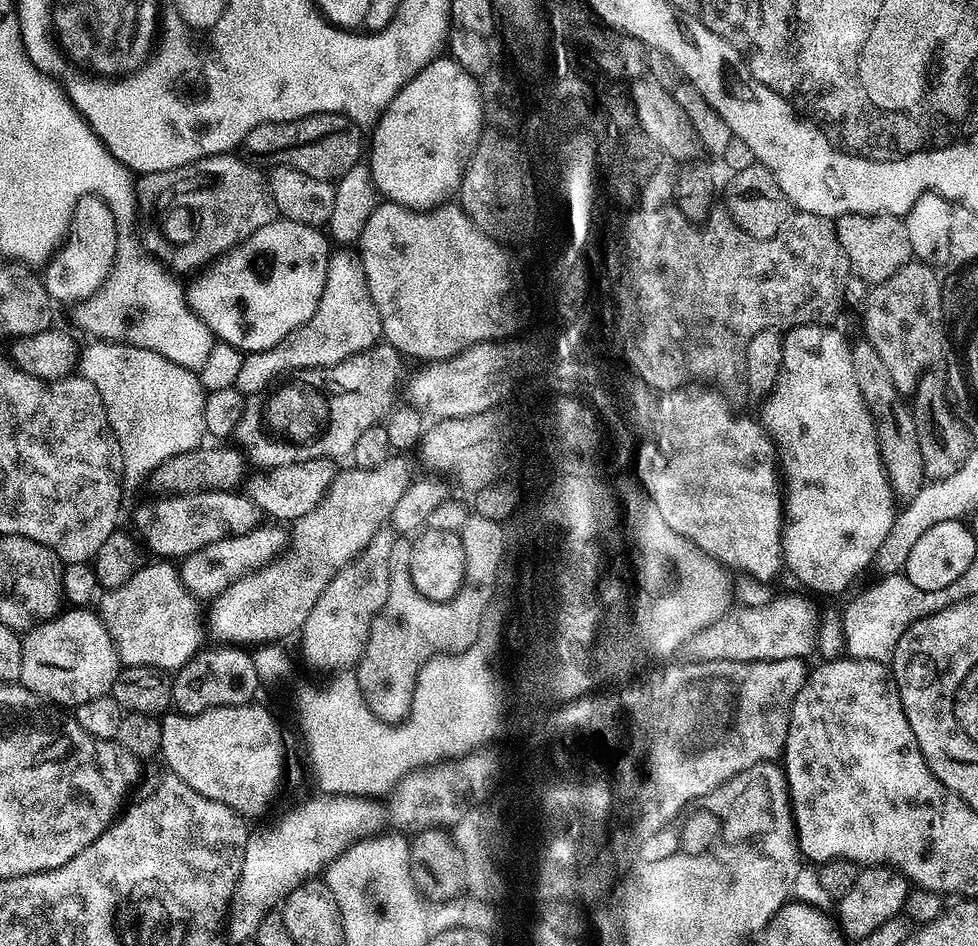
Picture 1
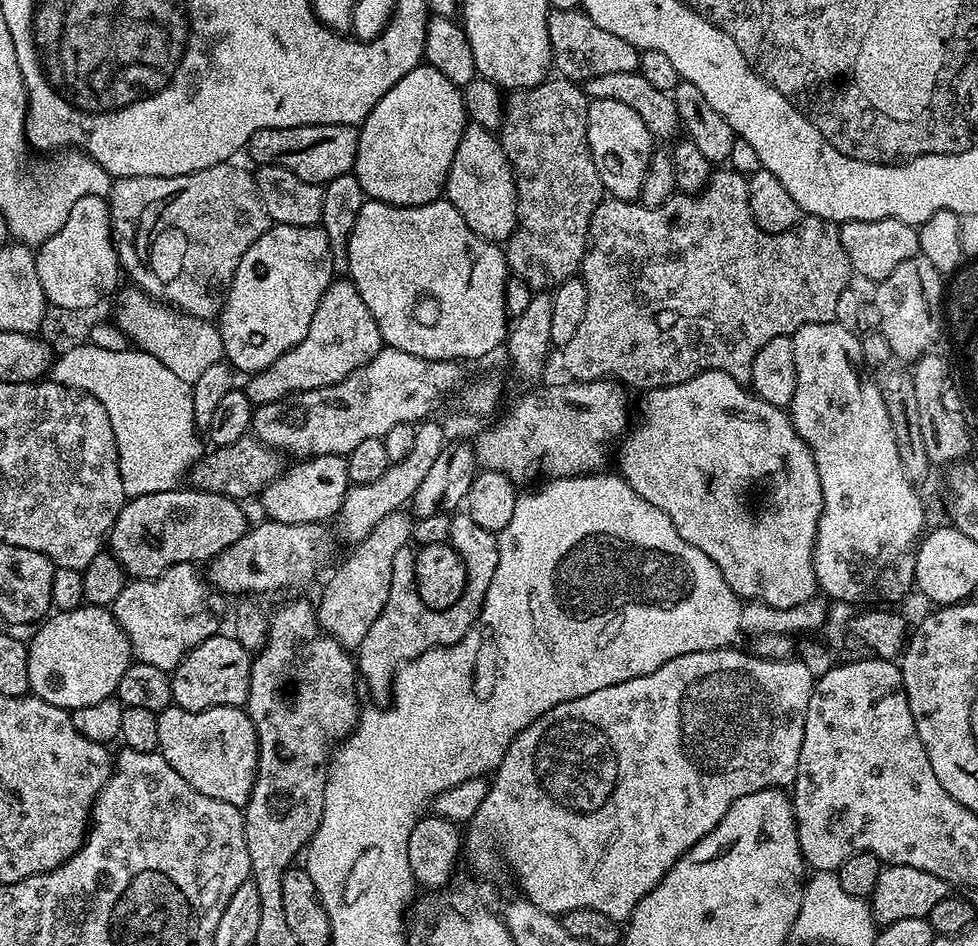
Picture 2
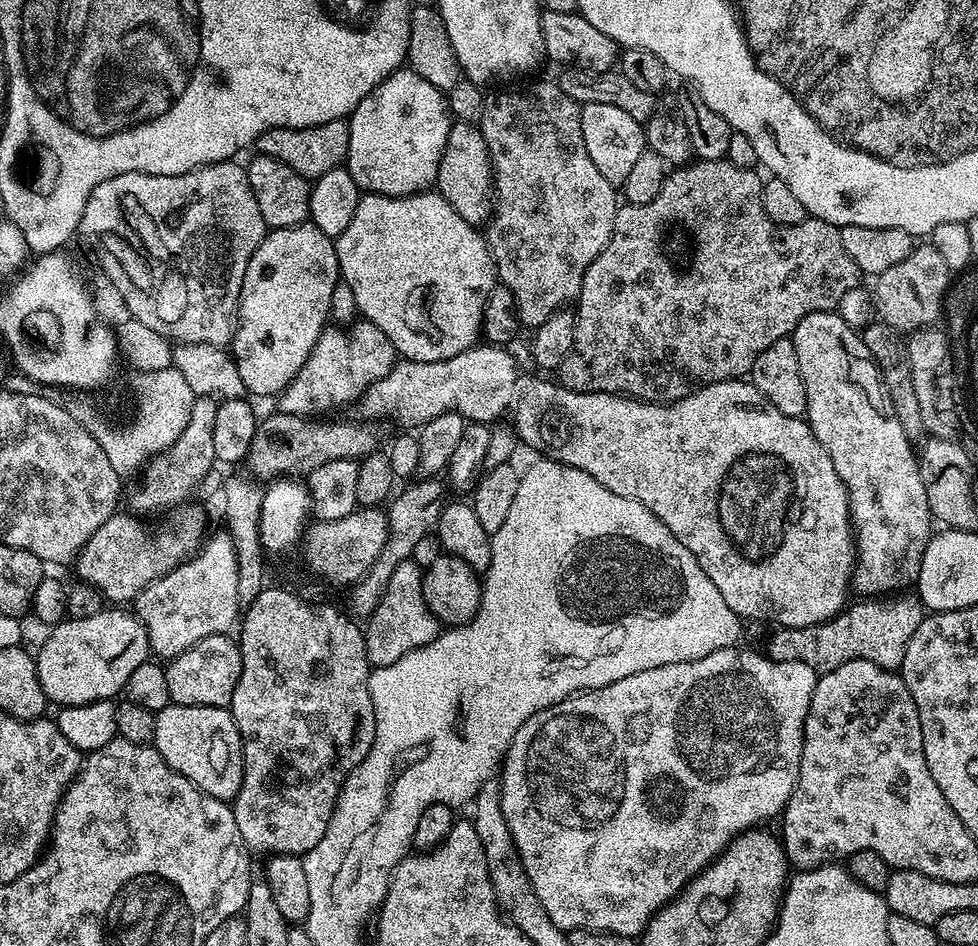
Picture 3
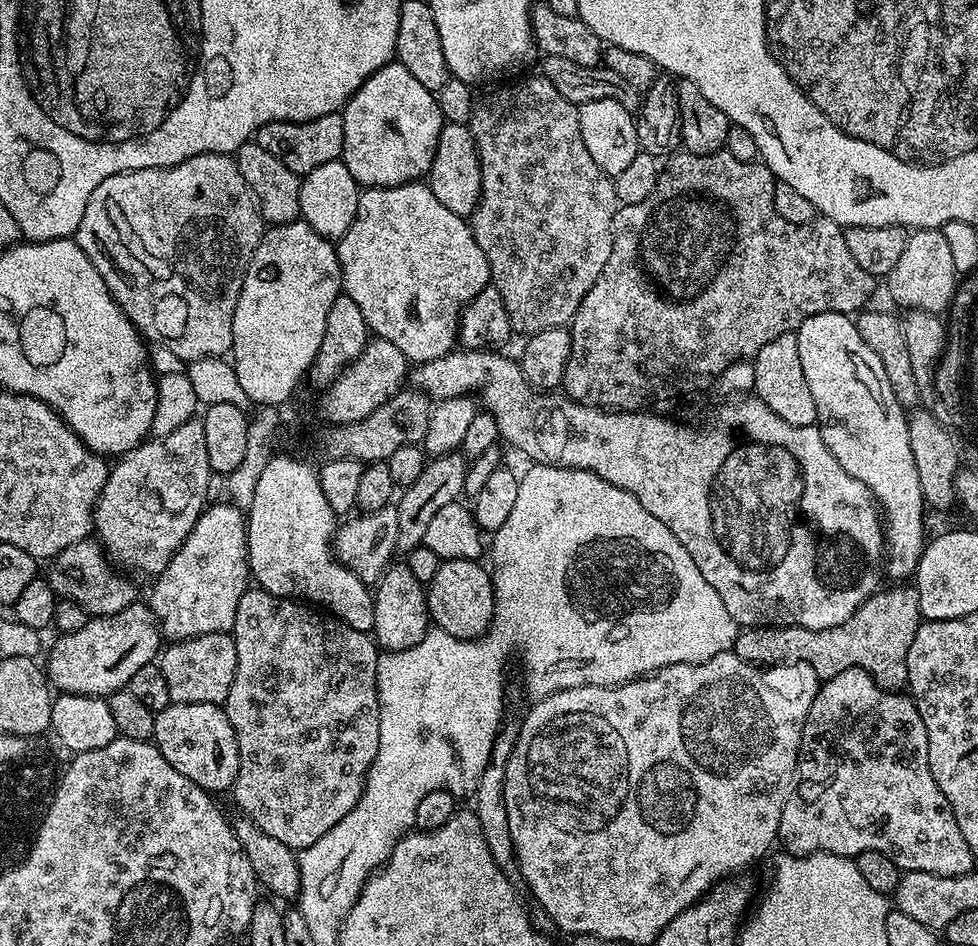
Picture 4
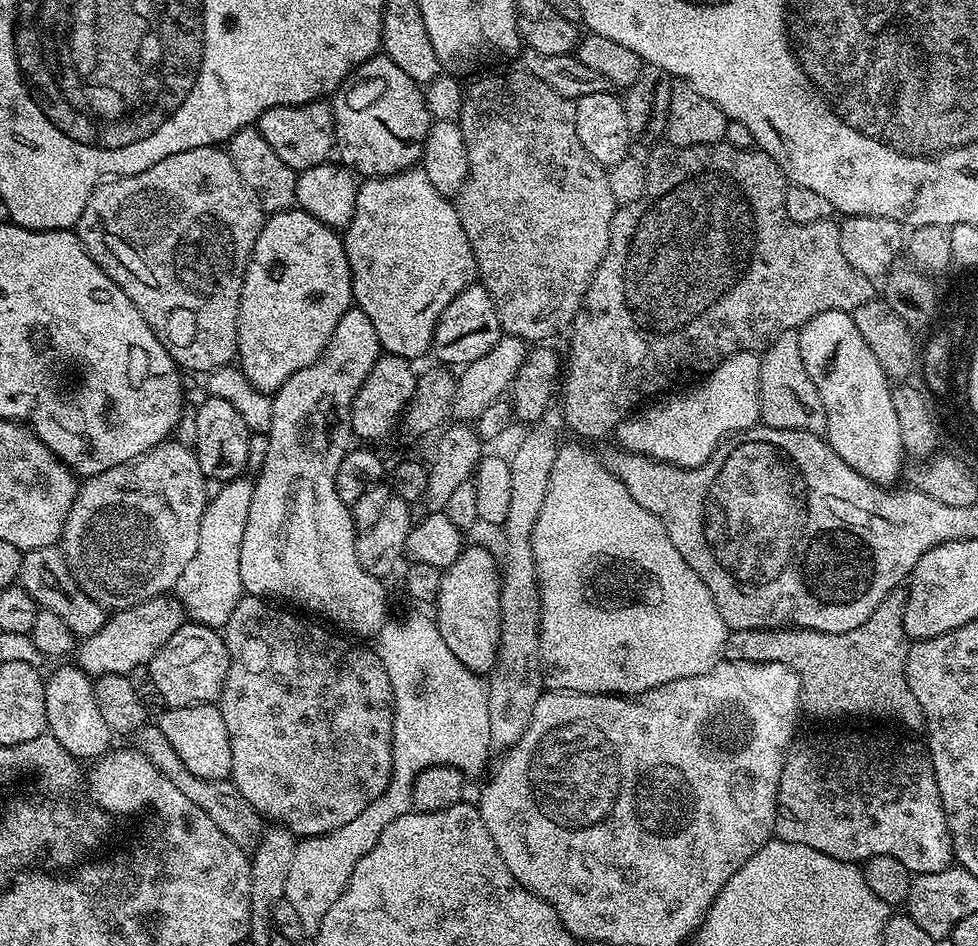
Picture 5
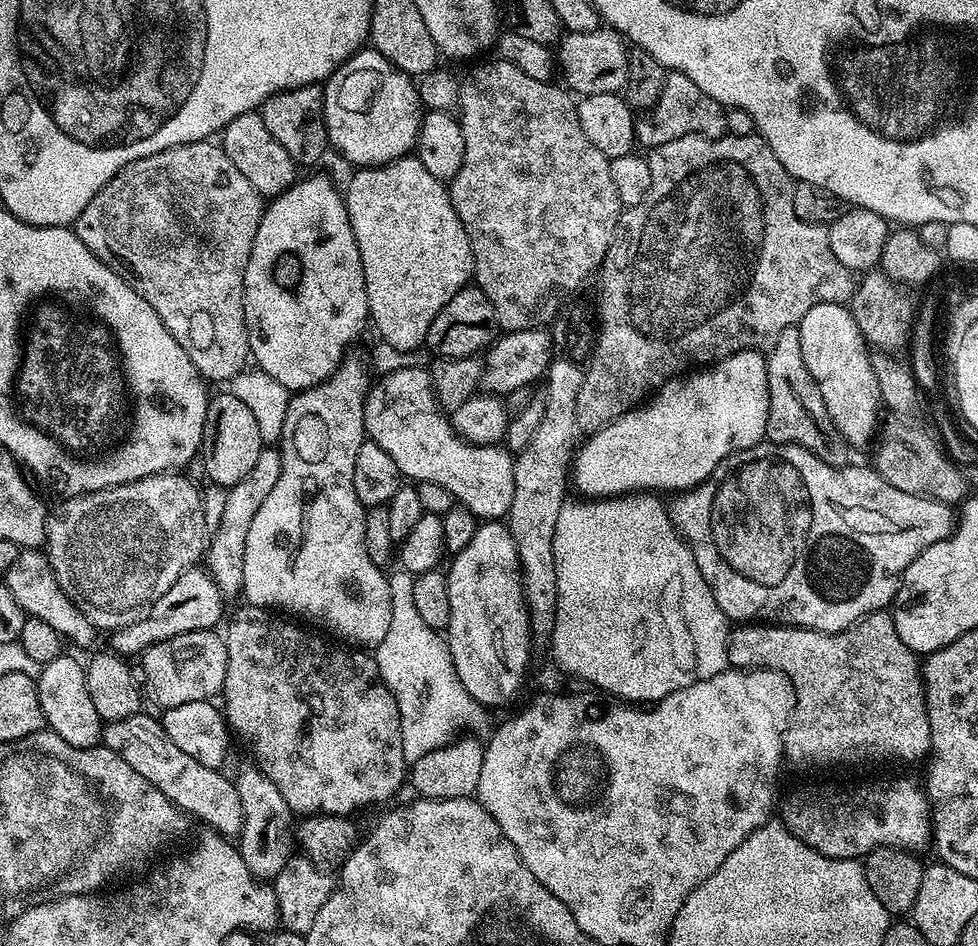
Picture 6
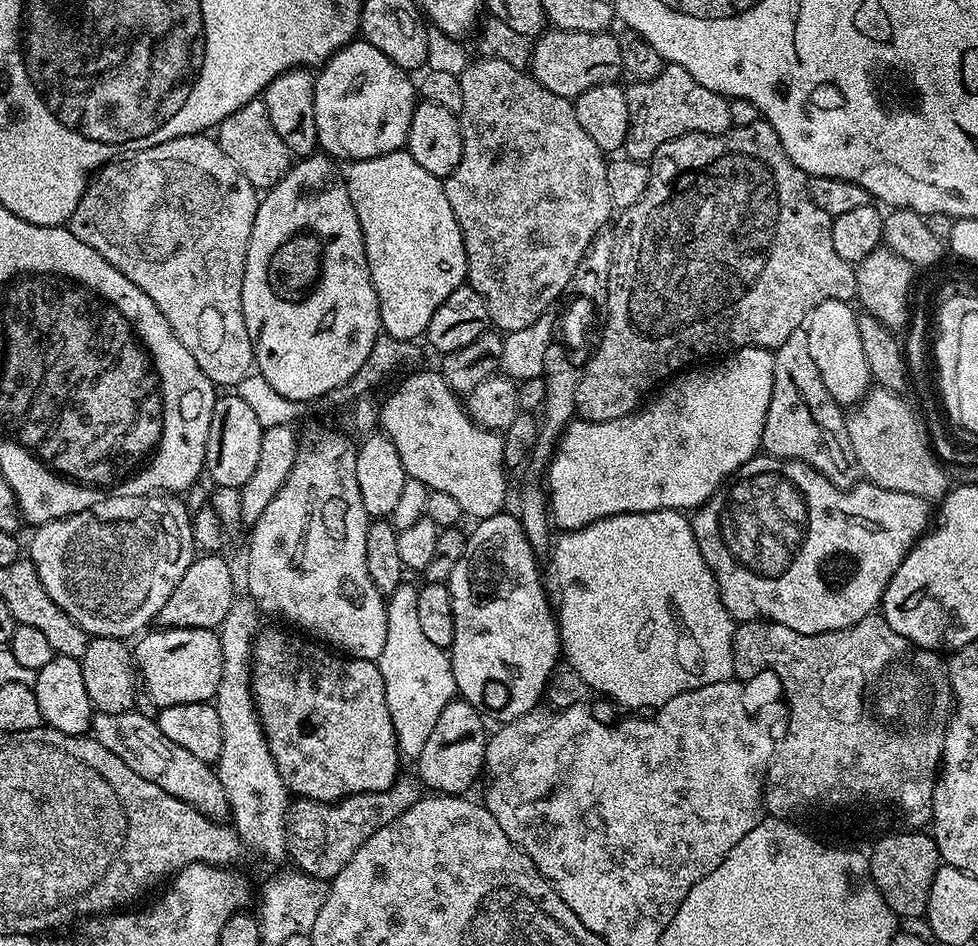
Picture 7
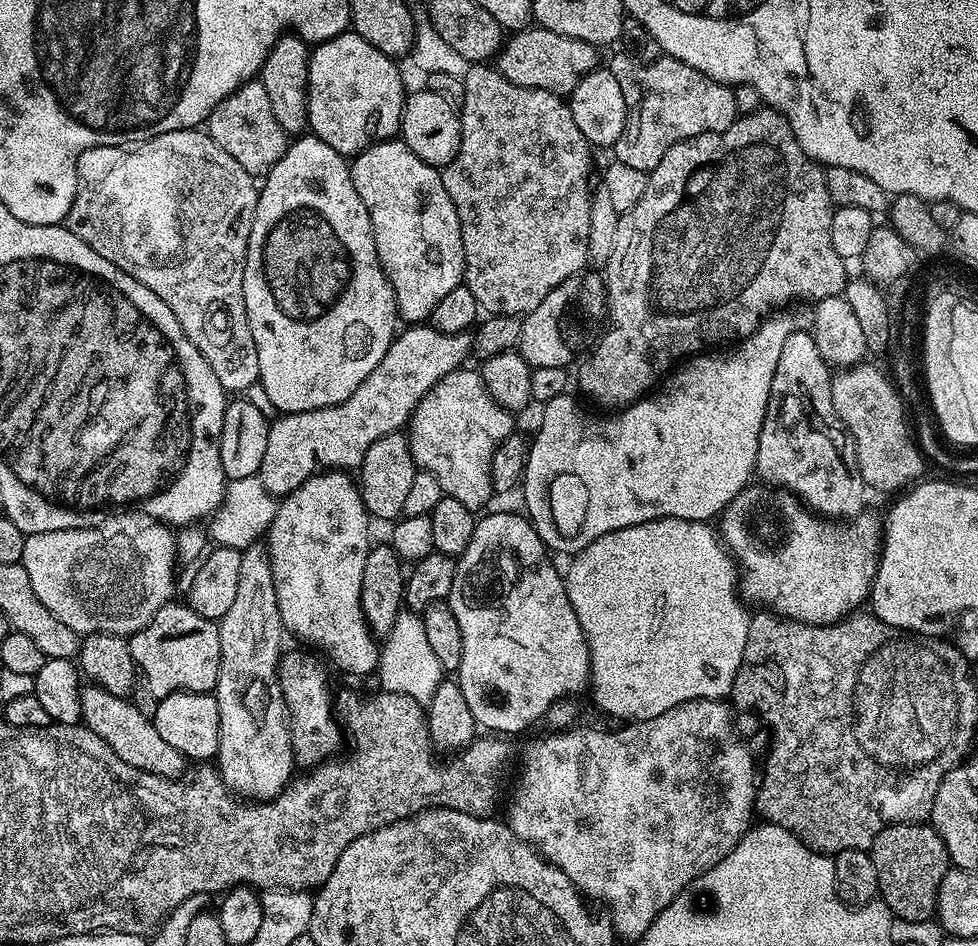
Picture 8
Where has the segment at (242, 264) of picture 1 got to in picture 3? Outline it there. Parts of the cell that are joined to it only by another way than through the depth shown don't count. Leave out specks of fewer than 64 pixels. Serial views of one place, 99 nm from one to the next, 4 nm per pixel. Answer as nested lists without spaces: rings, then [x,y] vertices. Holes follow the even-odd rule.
[[[315,224],[274,228],[265,235],[250,258],[250,266],[246,266],[236,332],[230,345],[245,393],[275,397],[302,370],[314,342],[329,323],[330,294],[341,280],[333,237]]]

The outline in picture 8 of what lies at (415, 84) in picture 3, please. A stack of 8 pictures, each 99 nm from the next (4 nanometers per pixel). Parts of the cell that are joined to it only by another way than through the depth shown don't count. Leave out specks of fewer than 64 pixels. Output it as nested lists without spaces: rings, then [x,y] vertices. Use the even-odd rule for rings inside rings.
[[[351,30],[315,45],[308,58],[308,128],[311,135],[345,158],[355,157],[381,140],[393,139],[400,131],[406,95],[404,80],[396,64],[393,57],[382,54],[382,50],[370,46],[366,38]]]

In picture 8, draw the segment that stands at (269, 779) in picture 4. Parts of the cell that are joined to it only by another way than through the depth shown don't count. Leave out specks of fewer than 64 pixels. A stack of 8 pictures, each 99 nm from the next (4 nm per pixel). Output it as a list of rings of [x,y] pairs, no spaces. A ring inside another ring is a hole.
[[[288,651],[281,655],[279,673],[280,687],[284,690],[284,705],[290,713],[295,759],[307,766],[315,765],[321,758],[327,757],[331,753],[328,751],[342,740],[342,728],[334,715],[334,692],[328,689],[328,676],[314,657],[304,652]]]

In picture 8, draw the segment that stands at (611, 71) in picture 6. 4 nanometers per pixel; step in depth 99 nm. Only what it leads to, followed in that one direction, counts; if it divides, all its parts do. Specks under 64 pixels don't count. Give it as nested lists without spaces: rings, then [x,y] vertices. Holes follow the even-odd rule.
[[[529,26],[513,31],[505,39],[494,57],[494,66],[514,86],[526,86],[553,92],[555,96],[567,97],[586,74],[598,67],[597,45],[587,44],[578,38],[566,38],[539,26]]]

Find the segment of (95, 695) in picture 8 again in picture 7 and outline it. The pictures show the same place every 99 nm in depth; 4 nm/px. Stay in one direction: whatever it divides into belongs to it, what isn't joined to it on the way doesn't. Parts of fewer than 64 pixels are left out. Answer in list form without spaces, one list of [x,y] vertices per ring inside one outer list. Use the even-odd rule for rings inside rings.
[[[135,710],[122,714],[96,712],[90,732],[98,742],[102,742],[102,746],[106,746],[106,750],[110,750],[110,754],[118,754],[118,758],[122,758],[122,762],[126,762],[134,774],[154,782],[154,786],[162,786],[166,794],[174,794],[174,798],[198,809],[211,820],[220,822],[229,815],[226,790],[220,781],[219,771],[209,761],[194,758],[190,750],[182,750],[182,746],[170,742],[153,717]]]

